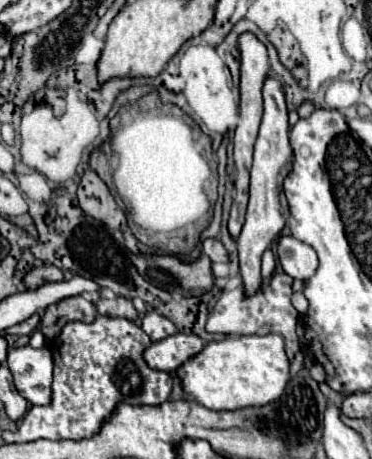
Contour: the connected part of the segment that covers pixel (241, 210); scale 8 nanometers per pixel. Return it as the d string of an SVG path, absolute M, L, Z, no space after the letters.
M243 34L239 36L239 50L241 50L241 104L239 104L239 124L235 130L235 138L233 138L233 158L235 158L235 168L237 168L237 180L235 180L235 200L231 206L231 216L229 216L229 232L231 236L237 238L237 234L241 232L243 220L245 220L245 210L247 210L247 200L249 200L249 164L253 158L253 144L259 132L259 124L261 124L261 114L263 114L263 98L261 98L261 90L263 90L263 82L267 80L271 66L269 66L269 56L267 56L267 48L253 36L253 34Z

